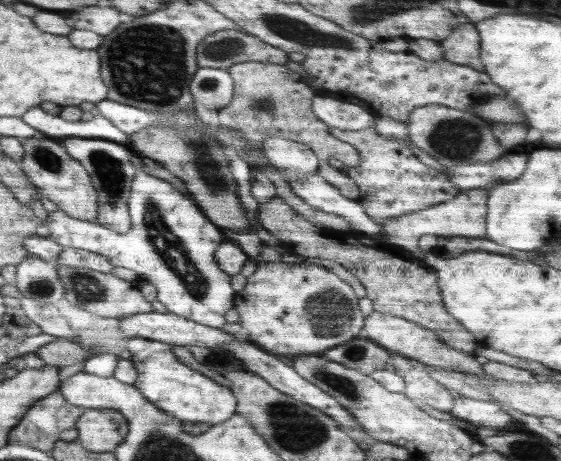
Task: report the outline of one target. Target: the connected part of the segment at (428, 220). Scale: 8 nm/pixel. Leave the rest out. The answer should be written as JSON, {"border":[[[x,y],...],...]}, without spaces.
{"border":[[[476,187],[474,189],[464,190],[450,201],[431,205],[430,207],[427,207],[428,209],[416,211],[416,213],[408,213],[408,215],[396,217],[396,219],[390,219],[385,224],[381,225],[381,237],[376,238],[400,246],[401,248],[405,248],[414,257],[424,261],[425,251],[421,250],[420,246],[418,246],[418,239],[420,239],[422,235],[435,235],[437,237],[484,237],[487,230],[486,207],[490,189],[490,187]]]}

